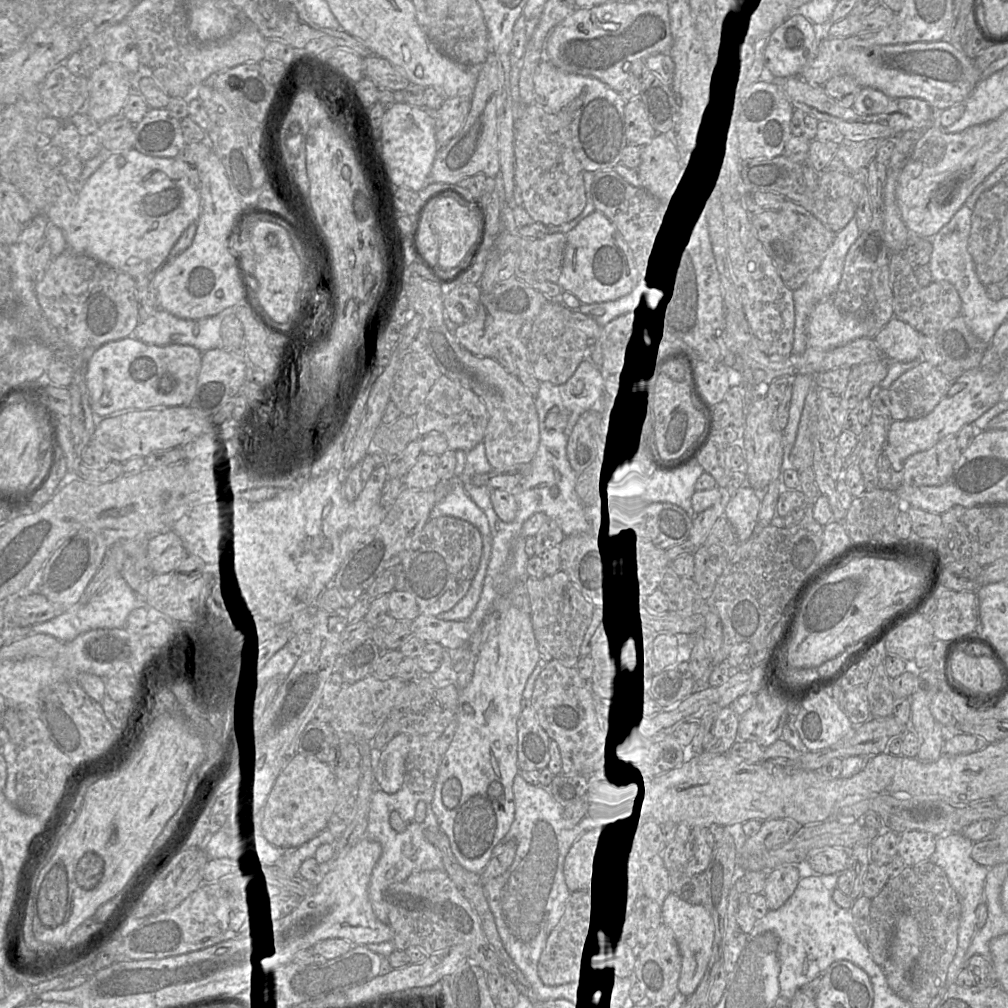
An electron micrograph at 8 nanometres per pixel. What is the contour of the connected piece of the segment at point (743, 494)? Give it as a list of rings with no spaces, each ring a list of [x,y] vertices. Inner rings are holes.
[[[749,485],[741,486],[728,501],[723,516],[733,528],[739,543],[753,535],[761,501],[762,495]]]

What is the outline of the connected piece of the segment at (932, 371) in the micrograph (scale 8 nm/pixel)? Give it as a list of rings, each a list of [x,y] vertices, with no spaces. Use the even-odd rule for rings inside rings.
[[[920,360],[889,387],[892,421],[911,420],[930,413],[945,396],[950,380],[935,366]]]

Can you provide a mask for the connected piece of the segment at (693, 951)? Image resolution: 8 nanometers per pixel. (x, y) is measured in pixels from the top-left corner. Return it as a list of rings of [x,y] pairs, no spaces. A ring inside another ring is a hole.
[[[669,893],[661,907],[663,923],[672,931],[678,944],[682,969],[678,981],[679,993],[692,995],[703,978],[711,957],[714,939],[714,924],[709,913],[701,906],[689,904],[674,893]]]

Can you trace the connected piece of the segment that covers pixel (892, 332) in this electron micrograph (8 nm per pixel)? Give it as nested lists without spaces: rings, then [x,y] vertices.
[[[893,317],[873,340],[890,360],[909,362],[920,359],[921,335],[908,323]]]

